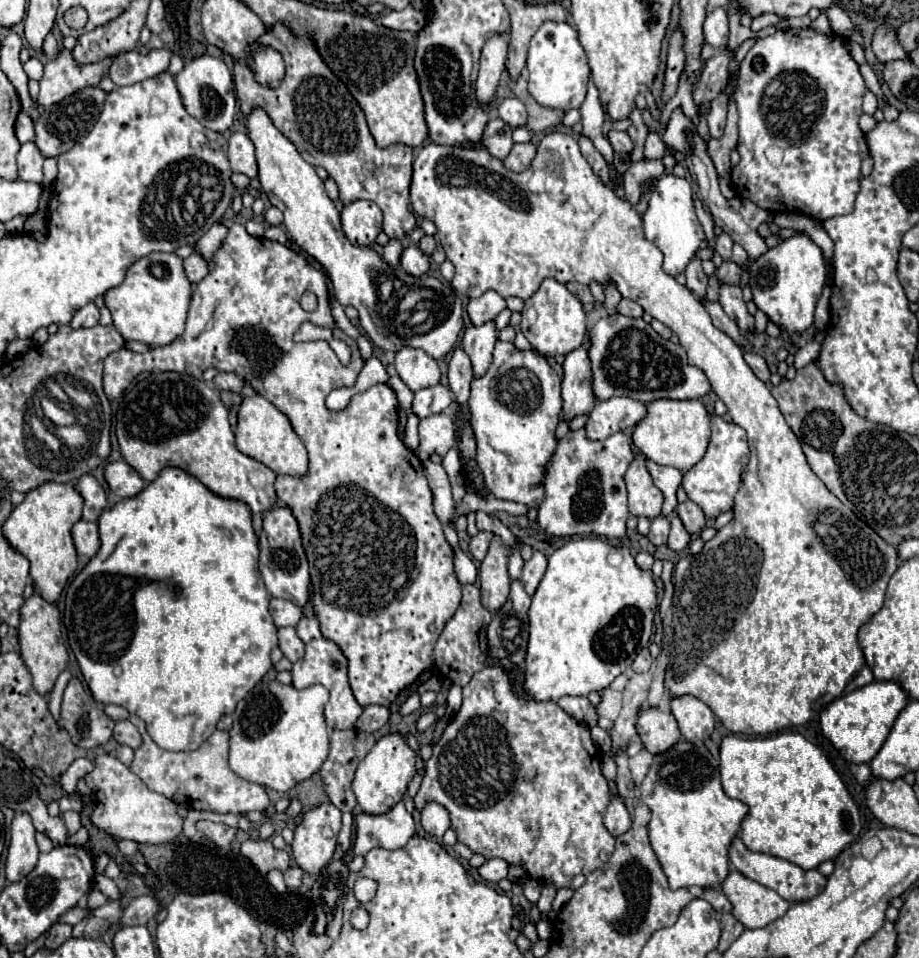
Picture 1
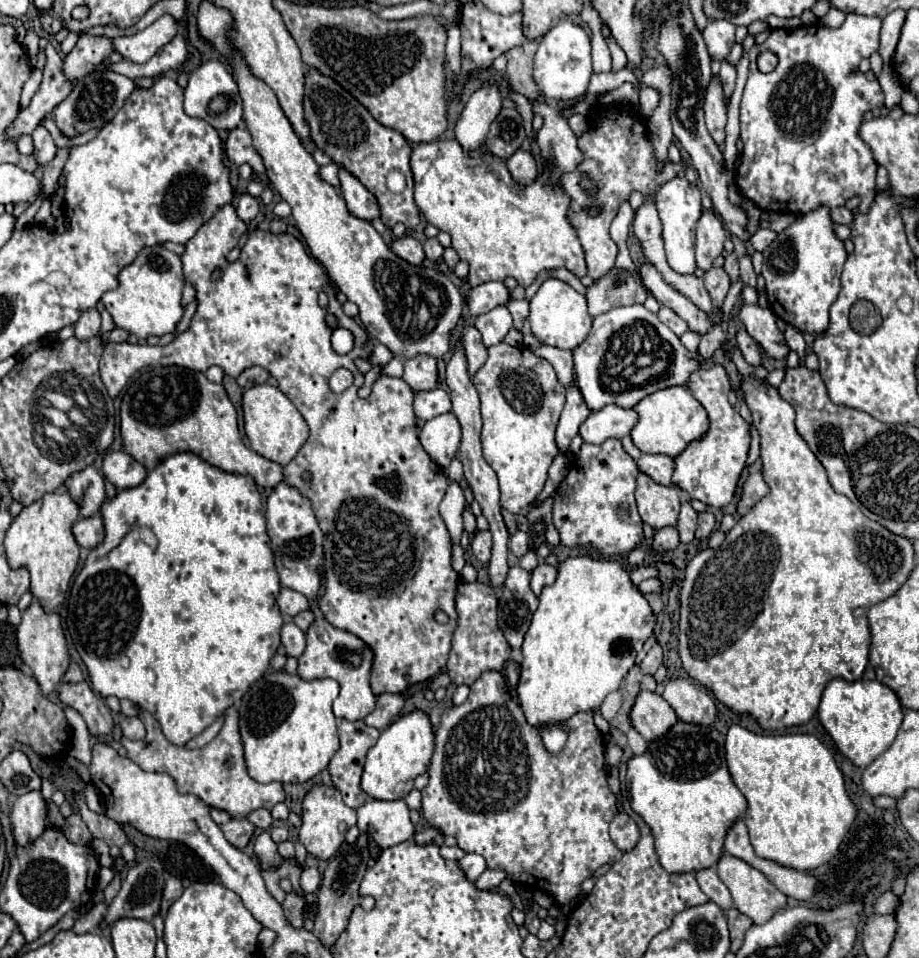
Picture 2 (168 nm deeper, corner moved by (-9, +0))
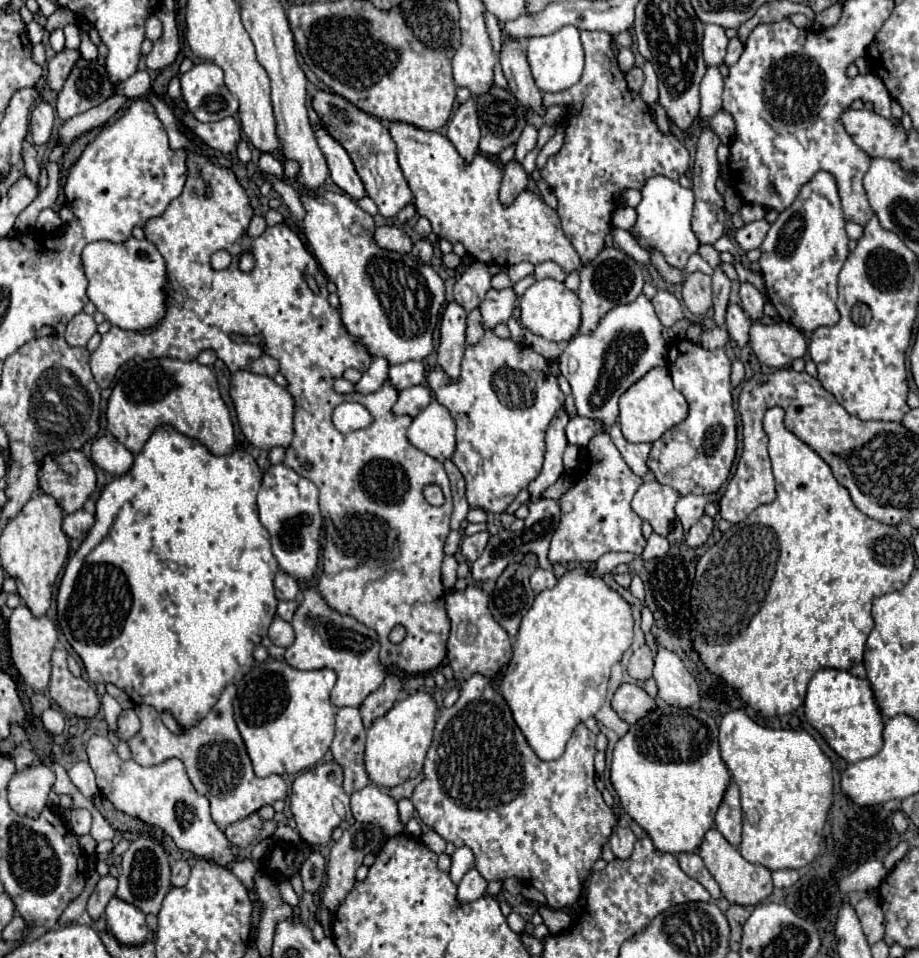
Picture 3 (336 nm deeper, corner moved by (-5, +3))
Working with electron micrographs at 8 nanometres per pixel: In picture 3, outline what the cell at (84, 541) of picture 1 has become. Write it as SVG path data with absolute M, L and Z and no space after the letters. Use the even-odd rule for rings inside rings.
M78 510L74 514L66 514L64 516L62 530L66 532L68 538L82 540L82 538L86 538L86 534L90 532L92 526L94 526L94 516L88 514L86 510Z

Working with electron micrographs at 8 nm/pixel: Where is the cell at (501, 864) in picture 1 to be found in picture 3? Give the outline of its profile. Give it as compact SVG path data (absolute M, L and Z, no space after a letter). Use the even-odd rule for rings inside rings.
M470 870L462 882L458 884L458 900L460 902L474 902L486 894L488 882L480 876L478 870Z

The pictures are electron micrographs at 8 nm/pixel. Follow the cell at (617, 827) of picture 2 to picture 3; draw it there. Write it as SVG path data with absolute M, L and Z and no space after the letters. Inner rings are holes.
M620 824L614 826L612 836L610 836L610 846L616 858L628 858L632 854L632 848L636 844L636 836L630 828L624 828Z

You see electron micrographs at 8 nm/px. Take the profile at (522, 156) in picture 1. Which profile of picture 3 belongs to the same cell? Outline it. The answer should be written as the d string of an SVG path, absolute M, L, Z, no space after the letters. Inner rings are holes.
M512 160L504 166L504 180L502 180L502 188L500 188L500 202L502 204L510 204L514 202L514 198L526 190L528 186L528 174L524 172L522 164Z

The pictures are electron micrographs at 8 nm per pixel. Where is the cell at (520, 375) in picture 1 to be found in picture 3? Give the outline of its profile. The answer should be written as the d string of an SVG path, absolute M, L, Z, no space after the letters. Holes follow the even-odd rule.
M486 330L484 338L478 344L466 346L458 384L452 384L440 368L428 374L428 384L434 390L436 400L448 408L448 412L456 422L458 430L456 430L456 450L452 462L466 478L468 504L494 514L504 512L514 502L518 492L522 488L528 488L528 484L542 470L546 428L552 416L556 414L556 410L564 404L564 394L558 386L558 380L548 372L548 360L536 354L526 344L502 340L492 330Z

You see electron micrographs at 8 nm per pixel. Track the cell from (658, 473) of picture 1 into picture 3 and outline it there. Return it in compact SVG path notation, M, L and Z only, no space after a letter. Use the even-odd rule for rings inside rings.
M614 424L614 426L608 430L608 434L612 436L612 440L614 440L616 448L620 450L622 458L626 460L628 468L630 468L636 476L640 476L640 478L648 476L648 474L650 474L650 468L648 468L646 460L648 460L648 454L650 454L650 444L632 444L632 442L628 442L628 440L622 436L618 424Z

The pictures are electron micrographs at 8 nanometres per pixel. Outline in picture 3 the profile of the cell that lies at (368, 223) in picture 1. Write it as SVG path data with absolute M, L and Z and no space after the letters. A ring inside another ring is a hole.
M320 128L316 132L316 138L318 138L318 146L320 146L320 150L328 162L330 176L332 176L334 184L340 186L356 202L360 198L364 198L366 196L364 184L362 184L360 176L356 174L354 164L352 164L350 156L346 154L346 150L324 128Z

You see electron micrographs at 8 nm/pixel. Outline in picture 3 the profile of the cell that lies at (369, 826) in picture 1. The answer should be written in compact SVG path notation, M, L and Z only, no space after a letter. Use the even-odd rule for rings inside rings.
M374 784L350 796L350 810L356 822L378 824L384 836L398 836L404 832L404 826L398 818L398 802L386 790Z

